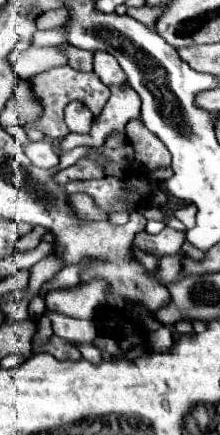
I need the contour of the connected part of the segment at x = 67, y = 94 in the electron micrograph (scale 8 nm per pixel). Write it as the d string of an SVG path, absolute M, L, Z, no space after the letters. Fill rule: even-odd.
M69 65L63 67L55 67L43 75L35 75L35 79L31 79L31 87L37 93L37 97L43 101L43 117L33 125L37 129L41 129L45 135L53 137L53 139L63 139L69 129L63 121L63 109L67 103L71 101L81 101L85 103L95 115L99 115L99 111L105 107L107 99L109 99L109 87L101 83L101 79L95 73L81 73L71 69Z

